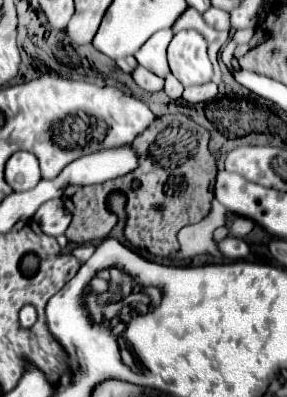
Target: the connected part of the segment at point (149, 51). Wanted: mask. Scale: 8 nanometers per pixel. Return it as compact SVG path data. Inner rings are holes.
M161 30L157 34L153 34L153 38L149 38L149 42L145 42L141 46L141 50L135 54L137 62L141 66L145 66L147 70L155 72L157 76L167 76L169 74L169 66L167 66L167 46L173 38L171 30Z

